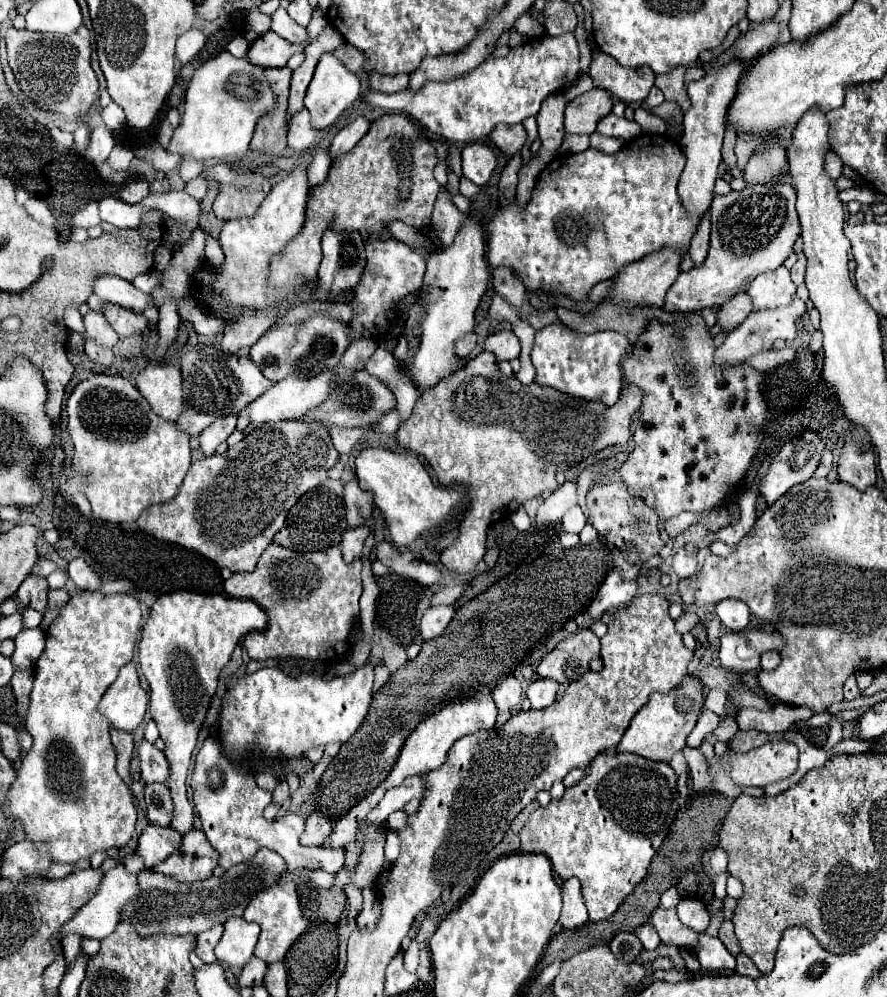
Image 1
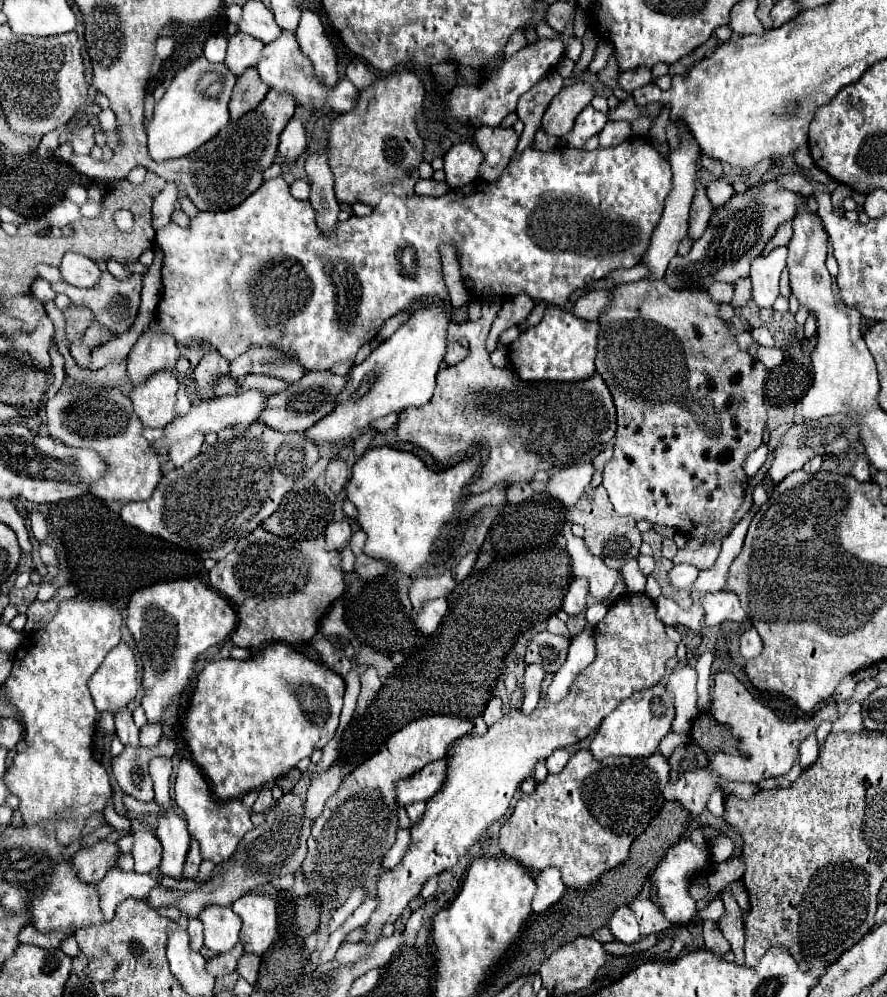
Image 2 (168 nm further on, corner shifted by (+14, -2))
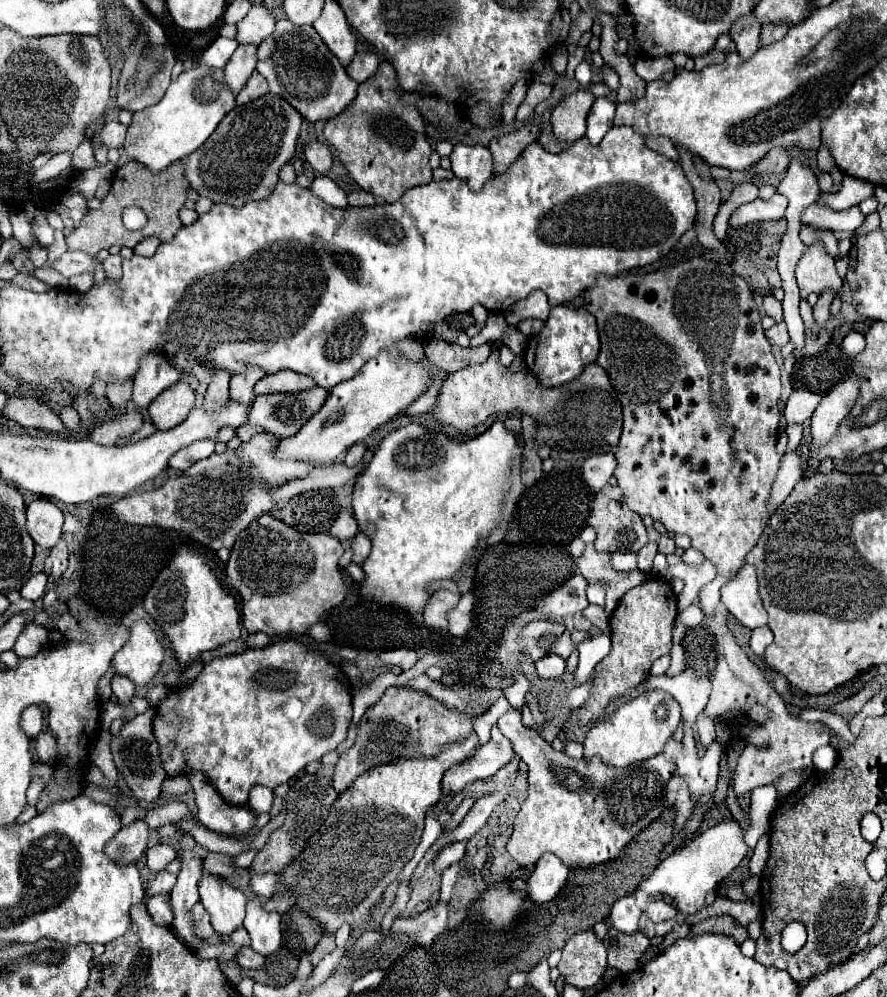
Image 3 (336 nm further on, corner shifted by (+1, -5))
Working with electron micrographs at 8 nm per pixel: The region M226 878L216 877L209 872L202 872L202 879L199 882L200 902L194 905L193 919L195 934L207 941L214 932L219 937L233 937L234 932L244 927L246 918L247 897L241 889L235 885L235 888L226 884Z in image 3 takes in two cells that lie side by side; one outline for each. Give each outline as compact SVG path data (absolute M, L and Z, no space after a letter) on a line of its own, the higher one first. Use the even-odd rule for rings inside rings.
M202 872L202 879L199 882L200 902L210 915L210 923L219 937L233 937L234 932L244 927L246 918L247 897L241 889L226 884L226 878L216 877L209 872Z
M201 902L194 905L193 919L195 923L194 931L199 938L202 938L203 941L207 941L210 936L214 936L215 931L210 923L210 915L206 912Z

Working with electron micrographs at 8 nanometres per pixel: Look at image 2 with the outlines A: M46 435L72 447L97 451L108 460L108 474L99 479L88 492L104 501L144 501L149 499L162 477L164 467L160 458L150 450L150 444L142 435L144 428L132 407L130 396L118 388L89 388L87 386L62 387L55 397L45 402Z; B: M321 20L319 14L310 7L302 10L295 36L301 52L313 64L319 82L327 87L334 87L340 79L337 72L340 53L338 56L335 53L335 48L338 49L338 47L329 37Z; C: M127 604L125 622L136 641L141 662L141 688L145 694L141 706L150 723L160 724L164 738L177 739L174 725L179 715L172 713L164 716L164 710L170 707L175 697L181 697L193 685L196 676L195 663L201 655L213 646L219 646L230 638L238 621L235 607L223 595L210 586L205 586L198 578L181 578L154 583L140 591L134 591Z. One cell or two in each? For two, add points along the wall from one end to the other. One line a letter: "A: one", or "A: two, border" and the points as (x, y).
A: one
B: one
C: one

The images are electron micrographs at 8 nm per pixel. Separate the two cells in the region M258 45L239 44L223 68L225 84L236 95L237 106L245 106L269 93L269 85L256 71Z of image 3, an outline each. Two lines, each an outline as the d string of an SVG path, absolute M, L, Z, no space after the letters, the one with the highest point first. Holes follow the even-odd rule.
M239 44L230 61L223 68L225 84L231 89L231 93L238 95L251 74L256 71L258 45Z
M254 71L251 78L246 81L246 85L236 95L237 106L245 106L246 103L253 102L257 98L269 93L269 85L262 74Z

